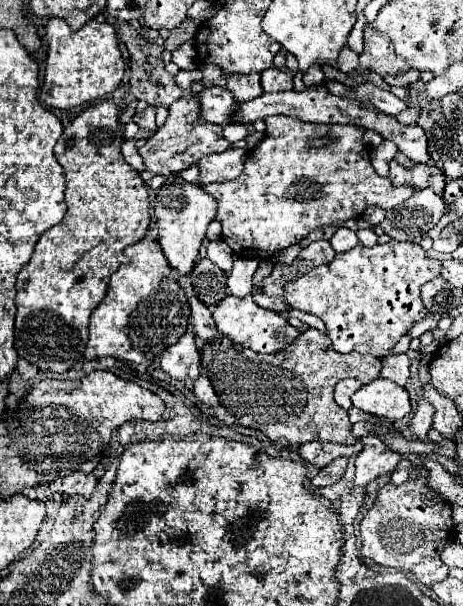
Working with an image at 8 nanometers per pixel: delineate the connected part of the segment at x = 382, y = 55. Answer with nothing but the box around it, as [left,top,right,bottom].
[359,25,409,77]

